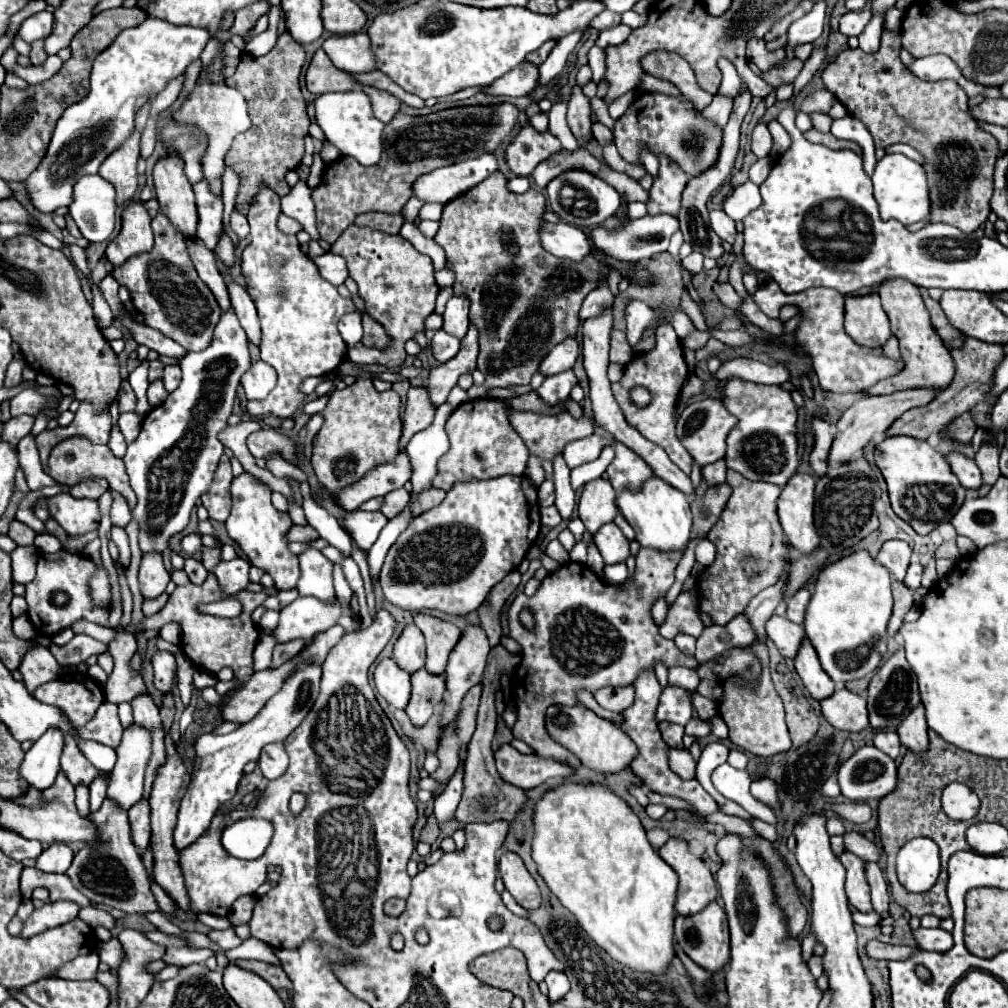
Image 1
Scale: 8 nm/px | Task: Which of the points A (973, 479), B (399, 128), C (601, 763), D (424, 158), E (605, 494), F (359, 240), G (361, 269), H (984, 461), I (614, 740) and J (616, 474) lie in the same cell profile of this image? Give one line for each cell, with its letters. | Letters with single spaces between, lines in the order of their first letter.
A
B D
C I
E
F G
H
J

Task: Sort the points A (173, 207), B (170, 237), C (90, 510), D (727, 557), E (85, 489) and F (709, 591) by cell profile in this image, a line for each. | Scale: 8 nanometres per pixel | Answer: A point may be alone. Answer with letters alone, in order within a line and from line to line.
A
B
C
D F
E

